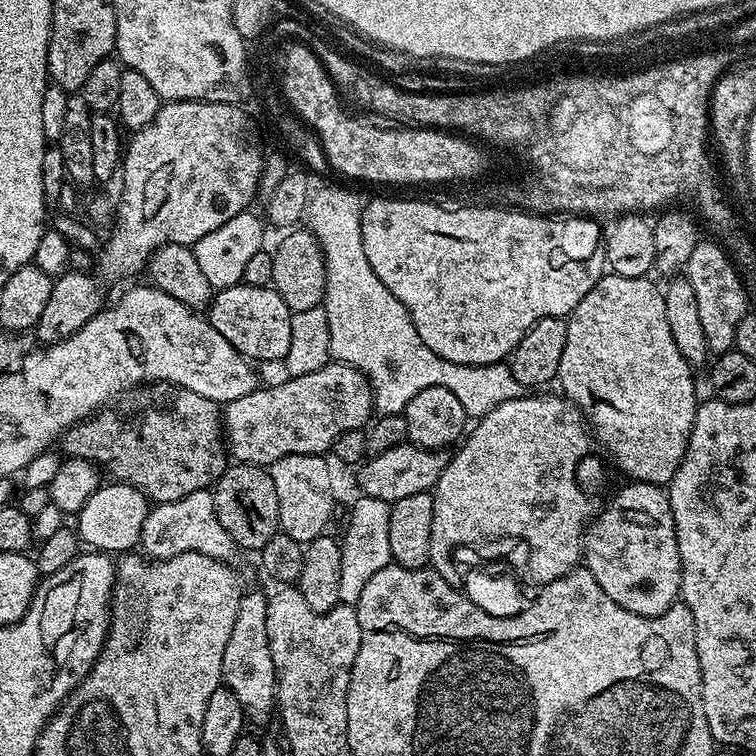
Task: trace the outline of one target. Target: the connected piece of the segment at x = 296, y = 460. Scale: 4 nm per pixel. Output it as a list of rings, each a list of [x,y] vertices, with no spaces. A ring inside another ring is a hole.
[[[286,454],[286,458],[278,458],[278,462],[270,465],[274,487],[278,494],[279,531],[285,532],[303,546],[307,546],[312,540],[325,535],[327,528],[324,527],[332,520],[332,472],[328,469],[326,461],[324,456]]]

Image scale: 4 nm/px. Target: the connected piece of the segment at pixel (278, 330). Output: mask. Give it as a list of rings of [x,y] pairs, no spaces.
[[[243,282],[219,289],[206,309],[206,319],[238,350],[253,362],[259,360],[283,361],[290,349],[292,311],[282,302],[275,288],[250,286]]]

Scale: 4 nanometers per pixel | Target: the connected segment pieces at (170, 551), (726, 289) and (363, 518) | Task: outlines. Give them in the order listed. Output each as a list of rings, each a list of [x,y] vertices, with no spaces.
[[[206,488],[194,494],[186,494],[186,498],[149,507],[148,517],[140,531],[139,547],[145,557],[154,560],[169,560],[171,556],[187,552],[197,552],[203,556],[217,558],[232,558],[228,556],[238,552],[237,545],[218,522],[213,493]]]
[[[701,242],[694,246],[694,254],[690,254],[686,269],[686,279],[694,286],[694,294],[698,301],[698,315],[702,321],[702,331],[706,333],[709,353],[733,351],[736,343],[738,322],[749,315],[750,305],[740,273],[736,271],[728,253],[716,242]]]
[[[363,494],[357,495],[352,509],[348,512],[348,525],[344,528],[344,538],[339,541],[342,556],[341,574],[339,575],[339,603],[353,606],[362,598],[362,589],[366,582],[378,574],[387,564],[393,563],[390,554],[390,514],[392,505],[382,498],[370,498]]]

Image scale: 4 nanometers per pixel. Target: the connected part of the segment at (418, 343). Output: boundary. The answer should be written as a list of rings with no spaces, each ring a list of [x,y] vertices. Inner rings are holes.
[[[324,188],[319,192],[320,189],[308,201],[306,224],[324,248],[326,290],[323,307],[329,323],[331,359],[354,366],[368,379],[368,385],[372,387],[372,407],[380,416],[401,415],[406,402],[410,402],[414,394],[426,390],[426,386],[446,386],[446,390],[450,390],[450,394],[462,402],[469,418],[490,414],[494,406],[502,406],[502,402],[525,395],[526,388],[514,378],[507,363],[446,362],[446,358],[438,358],[438,354],[434,354],[434,350],[430,350],[430,346],[418,338],[418,330],[414,330],[414,322],[406,306],[402,306],[402,302],[398,302],[398,298],[394,298],[394,294],[382,286],[378,274],[374,274],[374,266],[370,266],[370,258],[366,258],[366,249],[362,246],[365,201],[348,188]]]

